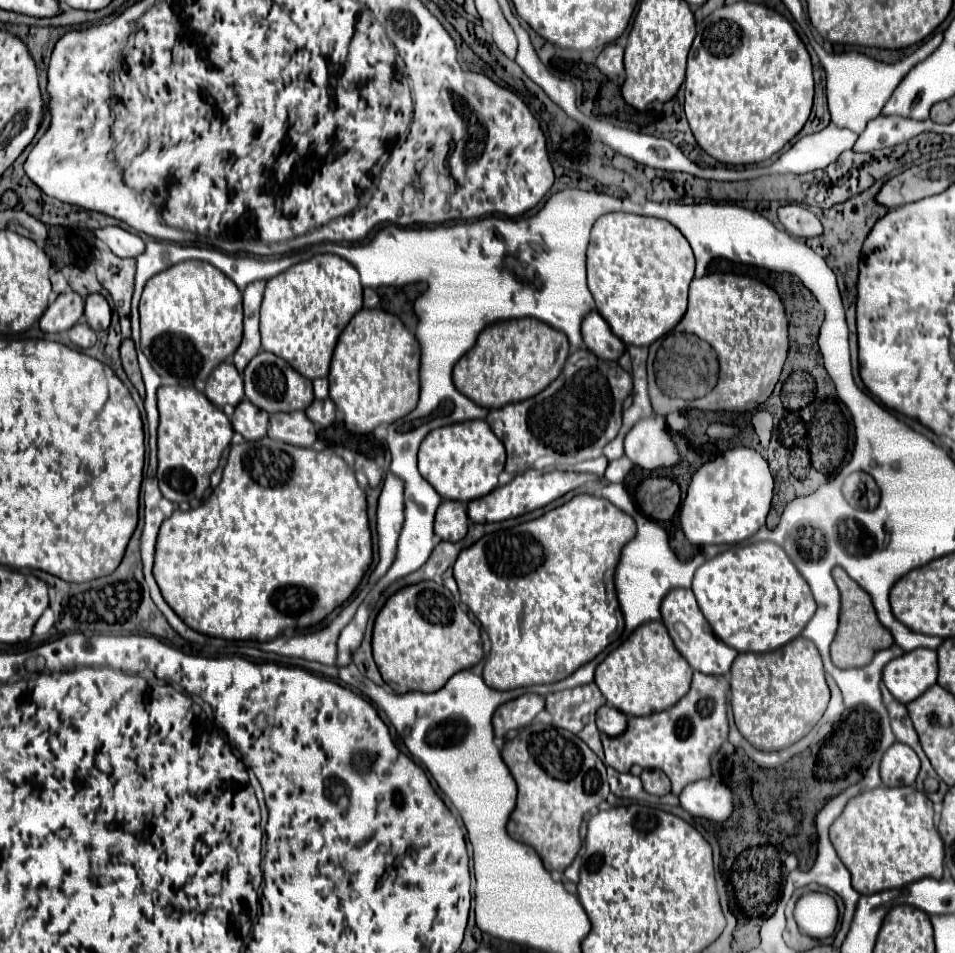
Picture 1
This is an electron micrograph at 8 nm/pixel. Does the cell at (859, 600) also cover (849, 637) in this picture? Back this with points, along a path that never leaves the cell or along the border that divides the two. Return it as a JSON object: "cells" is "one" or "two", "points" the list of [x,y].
{"cells":"one","points":[[858,614]]}

